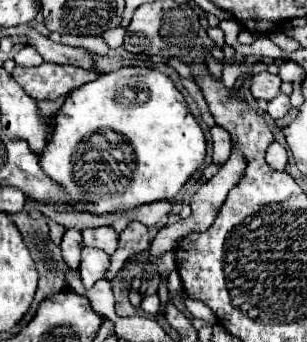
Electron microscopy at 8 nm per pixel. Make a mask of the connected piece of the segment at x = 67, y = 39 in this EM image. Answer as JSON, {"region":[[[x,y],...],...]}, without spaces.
{"region":[[[52,33],[50,35],[52,41],[64,43],[64,45],[74,45],[74,47],[86,47],[90,51],[96,51],[98,55],[106,55],[108,47],[102,41],[102,37],[72,37],[72,35],[60,35],[60,33]]]}

